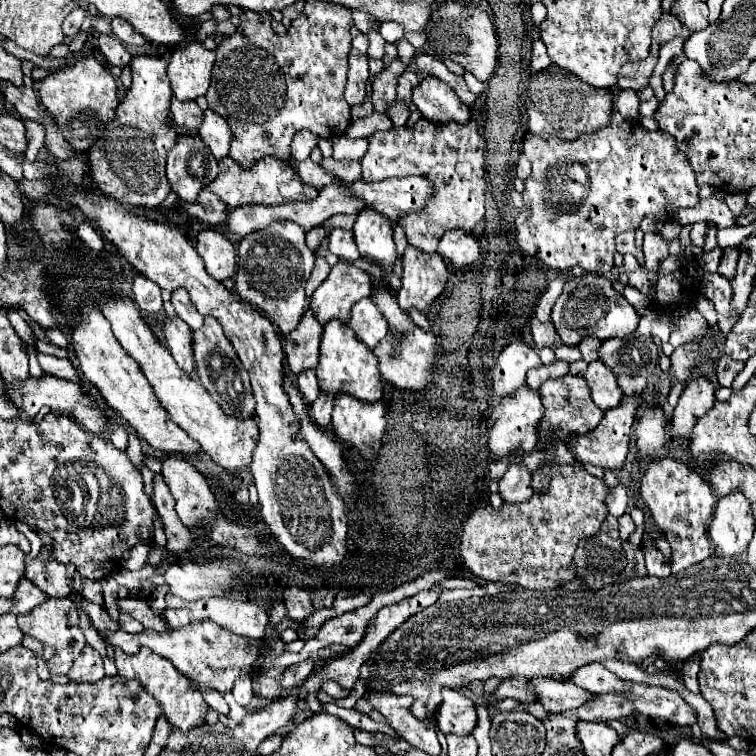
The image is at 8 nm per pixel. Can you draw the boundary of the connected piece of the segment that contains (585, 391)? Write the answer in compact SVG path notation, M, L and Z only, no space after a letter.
M569 373L559 379L549 379L541 385L539 391L545 405L545 415L539 423L539 435L549 435L553 429L553 441L549 447L555 445L555 439L565 441L569 435L585 435L593 431L593 427L597 427L603 417L603 411L593 403L589 395L589 385L583 377L575 377Z

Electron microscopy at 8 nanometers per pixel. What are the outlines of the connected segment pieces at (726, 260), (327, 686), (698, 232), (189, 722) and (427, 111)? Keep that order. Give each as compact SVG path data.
M725 247L723 249L723 255L721 255L721 261L719 261L719 273L725 275L727 279L731 279L735 275L735 265L737 265L737 259L739 259L739 247Z
M323 681L321 689L323 689L327 695L331 695L333 699L343 699L343 695L347 695L347 689L343 689L337 681Z
M697 222L692 224L692 229L690 231L691 243L701 251L704 251L706 232L707 232L706 222Z
M115 649L115 665L117 665L121 677L141 681L145 691L149 691L149 695L153 695L161 703L163 715L165 715L165 719L169 719L169 723L173 727L179 727L181 731L189 731L191 727L205 723L207 703L205 703L201 691L197 687L193 687L191 681L185 675L181 675L175 669L175 665L171 661L167 661L165 657L161 657L149 649L141 649L139 653L133 653L133 655L127 655L121 649Z
M433 75L425 77L413 89L413 103L421 117L431 123L469 123L471 119L469 107L457 97L457 93Z

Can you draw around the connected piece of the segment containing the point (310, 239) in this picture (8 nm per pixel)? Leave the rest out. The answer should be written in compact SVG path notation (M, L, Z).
M323 227L309 231L309 233L307 233L307 243L309 243L309 247L311 247L313 251L317 251L319 245L321 245L321 241L325 239L325 235L327 235L327 231L325 231Z

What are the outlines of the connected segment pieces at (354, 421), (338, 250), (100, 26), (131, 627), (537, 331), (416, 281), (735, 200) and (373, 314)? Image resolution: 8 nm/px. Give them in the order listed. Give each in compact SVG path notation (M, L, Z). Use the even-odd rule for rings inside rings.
M337 393L331 423L339 441L359 449L365 457L371 457L381 445L387 425L387 407L383 399L367 403L347 393Z
M331 231L329 235L329 251L335 253L339 259L345 259L345 261L355 261L361 257L357 245L355 245L355 237L353 237L353 231Z
M85 11L85 13L87 13L87 17L91 19L93 29L97 29L99 33L107 33L107 35L111 35L111 31L109 31L109 21L107 21L105 17L101 17L101 15L91 15L89 11Z
M121 613L119 623L121 623L121 629L127 631L127 633L141 633L143 631L143 625L137 619L133 619L131 615L127 615L127 613Z
M531 319L531 335L533 335L535 347L543 349L543 347L553 347L555 345L557 331L551 323L541 323L539 319Z
M407 245L403 257L401 287L397 289L397 303L403 311L411 307L425 311L443 293L447 283L447 265L439 253L425 253L419 247Z
M727 193L725 203L729 205L733 215L741 215L745 211L745 207L747 207L747 197L743 193Z
M365 297L353 305L349 325L369 349L373 349L375 343L379 343L389 329L383 313L379 311L379 307L373 303L371 297Z

